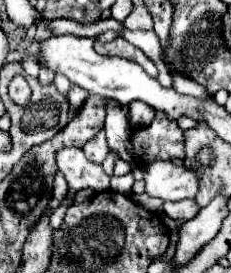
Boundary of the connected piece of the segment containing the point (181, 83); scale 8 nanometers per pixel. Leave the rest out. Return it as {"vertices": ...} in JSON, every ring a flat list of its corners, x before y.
{"vertices":[[173,75,173,87,175,91,183,93,183,95,193,95,193,97,201,97,201,99,209,99,211,95,205,93,205,87,201,87,199,83,191,81,191,79,185,79,183,75]]}

